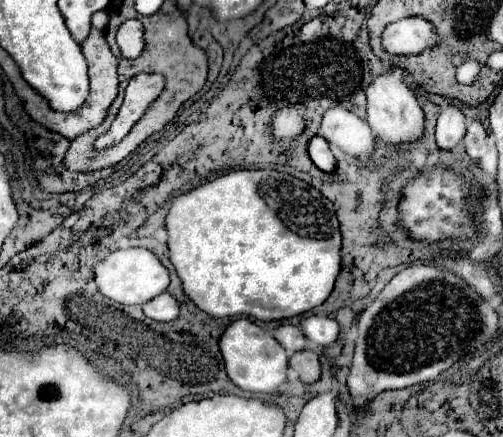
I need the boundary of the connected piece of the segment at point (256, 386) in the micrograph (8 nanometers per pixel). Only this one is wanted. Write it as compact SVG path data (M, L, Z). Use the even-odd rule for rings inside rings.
M239 318L233 324L229 324L219 340L219 348L227 364L227 376L241 390L257 394L277 394L279 386L287 382L289 356L285 348L267 330L259 328L249 318Z

